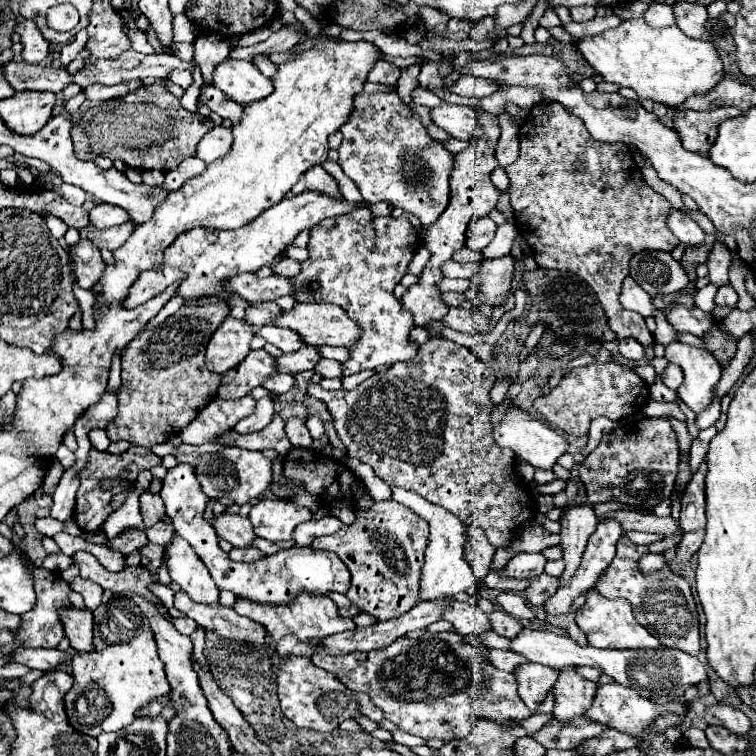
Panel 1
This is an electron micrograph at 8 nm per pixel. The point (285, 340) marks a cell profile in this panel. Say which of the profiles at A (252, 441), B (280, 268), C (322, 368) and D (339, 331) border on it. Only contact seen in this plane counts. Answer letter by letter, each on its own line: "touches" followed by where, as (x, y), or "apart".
A: apart
B: apart
C: apart
D: touches (290, 329)

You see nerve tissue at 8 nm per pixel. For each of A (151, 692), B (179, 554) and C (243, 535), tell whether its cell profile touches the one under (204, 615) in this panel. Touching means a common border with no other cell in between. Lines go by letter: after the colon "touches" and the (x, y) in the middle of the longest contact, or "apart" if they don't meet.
A: apart
B: touches (197, 601)
C: apart

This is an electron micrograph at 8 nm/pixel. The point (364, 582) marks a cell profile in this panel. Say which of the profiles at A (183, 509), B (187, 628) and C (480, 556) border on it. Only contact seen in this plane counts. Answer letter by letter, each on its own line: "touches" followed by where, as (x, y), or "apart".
A: touches (340, 559)
B: apart
C: apart

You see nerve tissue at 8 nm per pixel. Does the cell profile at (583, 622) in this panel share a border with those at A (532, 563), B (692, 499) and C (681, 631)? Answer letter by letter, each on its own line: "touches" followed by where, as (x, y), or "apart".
A: apart
B: apart
C: touches (632, 613)

